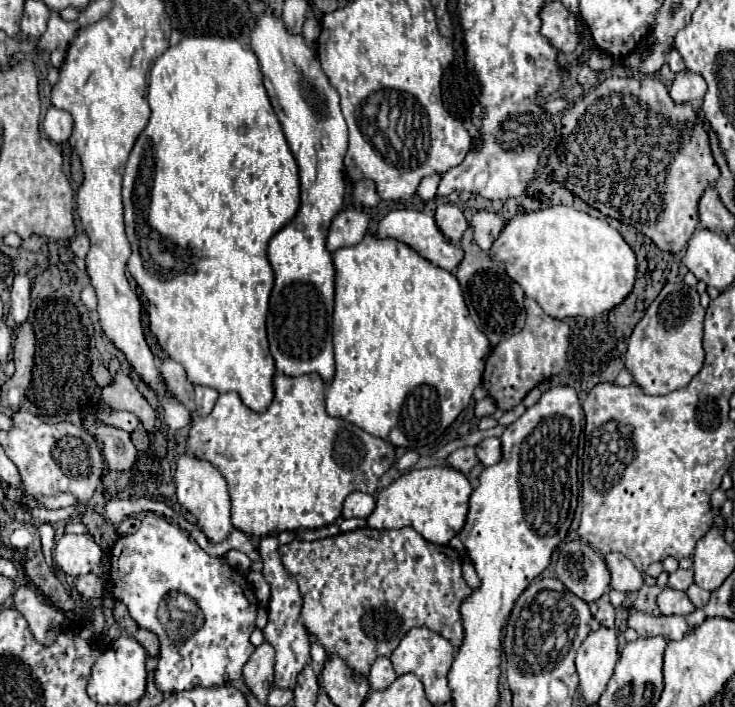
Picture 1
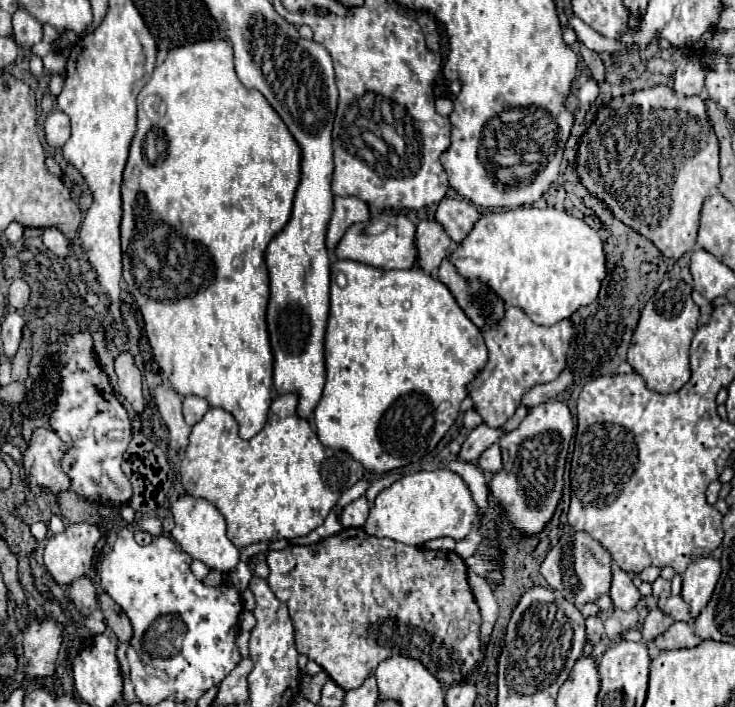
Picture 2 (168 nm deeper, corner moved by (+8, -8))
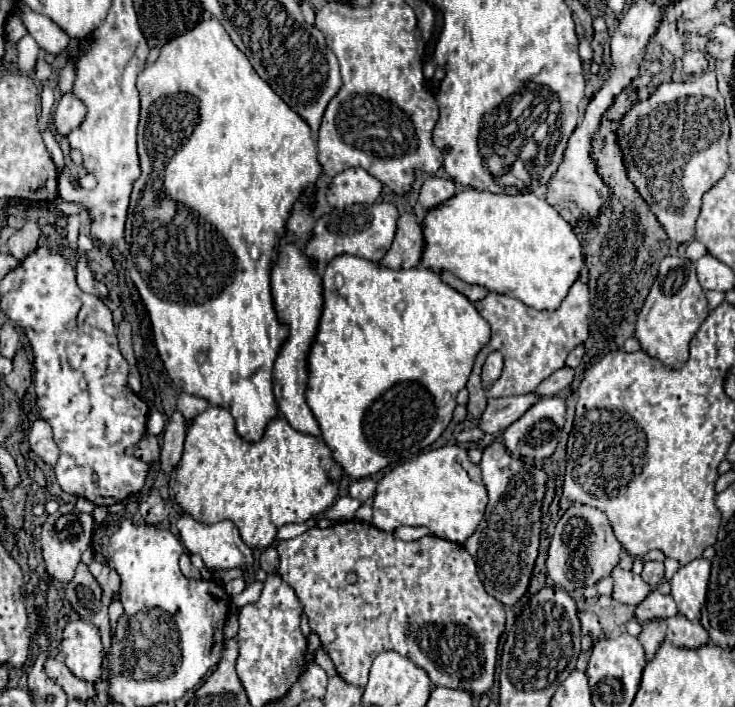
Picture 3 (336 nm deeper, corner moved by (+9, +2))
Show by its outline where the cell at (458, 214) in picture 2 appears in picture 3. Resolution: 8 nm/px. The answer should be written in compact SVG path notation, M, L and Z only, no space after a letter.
M428 177L422 187L420 187L420 197L418 201L422 203L424 209L430 209L432 205L440 205L440 201L446 201L456 193L454 181L448 177Z

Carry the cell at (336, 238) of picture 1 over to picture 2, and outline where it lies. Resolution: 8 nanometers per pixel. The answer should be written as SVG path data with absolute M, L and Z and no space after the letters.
M335 197L335 207L333 207L333 217L327 227L327 251L333 253L343 239L345 231L353 223L363 223L369 221L369 207L361 199L353 197Z

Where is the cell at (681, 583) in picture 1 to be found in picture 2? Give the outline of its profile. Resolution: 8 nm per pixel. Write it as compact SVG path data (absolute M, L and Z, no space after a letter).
M659 577L659 579L653 583L653 595L655 595L659 601L669 599L669 597L671 597L671 581Z

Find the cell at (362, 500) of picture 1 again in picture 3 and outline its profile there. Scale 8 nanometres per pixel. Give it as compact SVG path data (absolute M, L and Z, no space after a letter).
M364 477L364 479L358 479L350 485L350 497L358 499L358 501L368 501L374 497L374 491L376 491L376 481L370 479L370 477Z

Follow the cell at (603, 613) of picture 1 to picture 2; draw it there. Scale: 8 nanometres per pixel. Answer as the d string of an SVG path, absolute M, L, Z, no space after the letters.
M599 615L587 617L587 639L589 639L589 643L591 643L591 645L597 645L603 635L605 635L603 619L601 619Z

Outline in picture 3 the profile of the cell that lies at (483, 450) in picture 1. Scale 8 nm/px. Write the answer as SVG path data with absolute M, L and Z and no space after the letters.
M500 439L490 443L482 455L480 469L488 489L488 507L484 521L468 537L464 547L476 561L478 577L484 583L488 595L498 599L504 607L514 607L528 591L532 569L540 547L542 529L542 501L546 493L548 475L536 465L528 465L522 459L514 459Z

